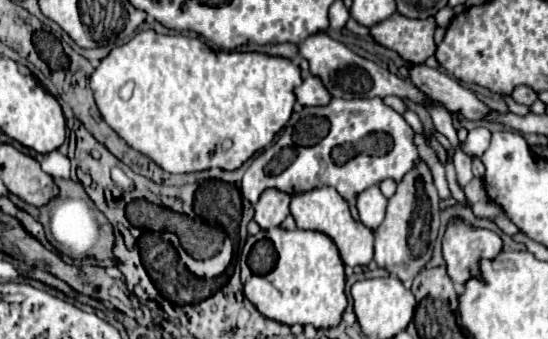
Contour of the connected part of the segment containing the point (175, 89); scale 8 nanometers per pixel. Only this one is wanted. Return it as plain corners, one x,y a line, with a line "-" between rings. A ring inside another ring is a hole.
144,30
128,44
114,48
90,76
90,88
104,122
134,150
154,160
170,174
240,168
252,158
252,154
264,150
286,126
296,102
292,90
300,82
300,68
286,58
256,52
214,50
200,38
188,38
182,34
164,36
154,30
-
128,82
132,82
134,88
126,98
122,96
122,88

